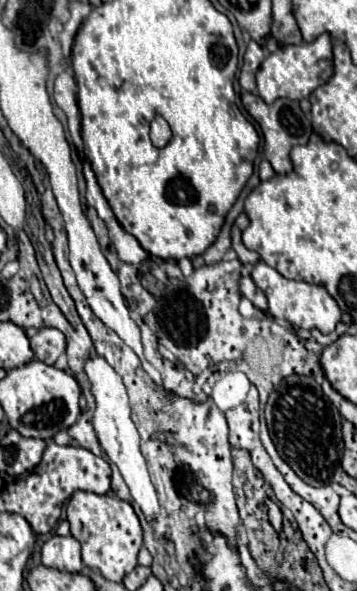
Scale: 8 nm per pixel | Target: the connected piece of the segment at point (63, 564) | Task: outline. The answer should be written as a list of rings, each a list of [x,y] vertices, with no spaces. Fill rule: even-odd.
[[[53,535],[41,549],[41,561],[47,567],[55,567],[59,571],[79,573],[83,569],[81,543],[73,537]]]

